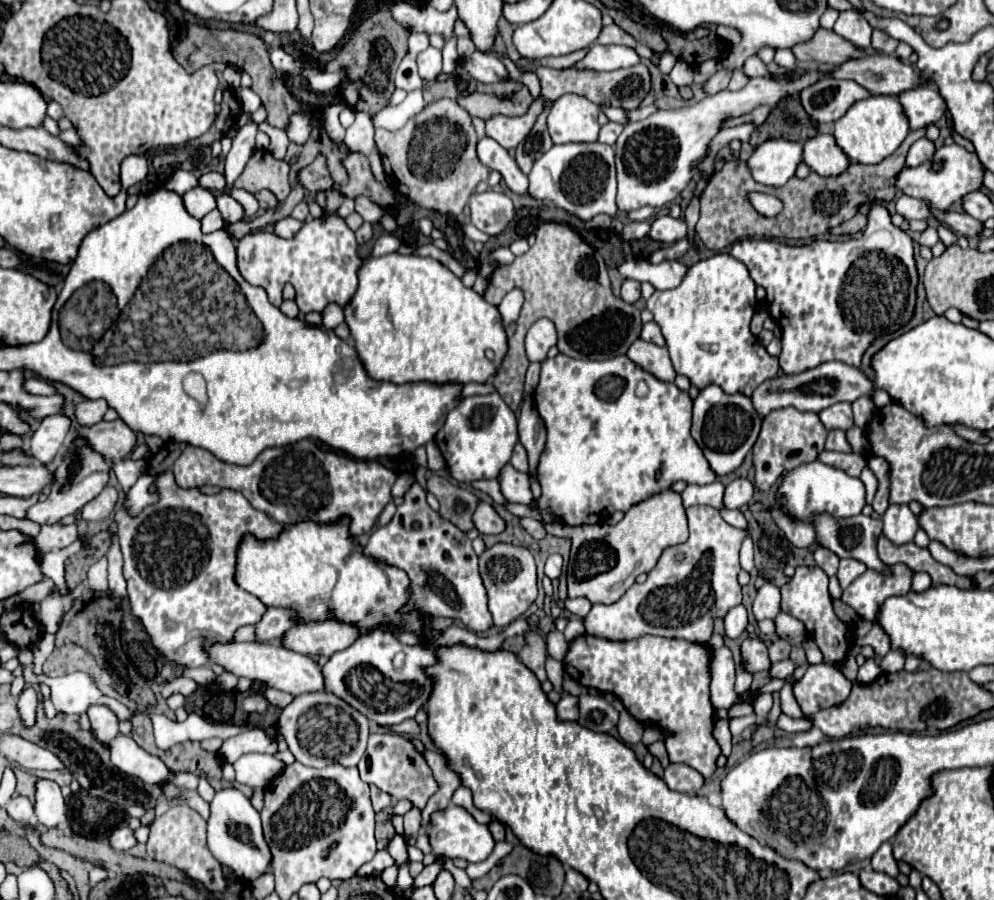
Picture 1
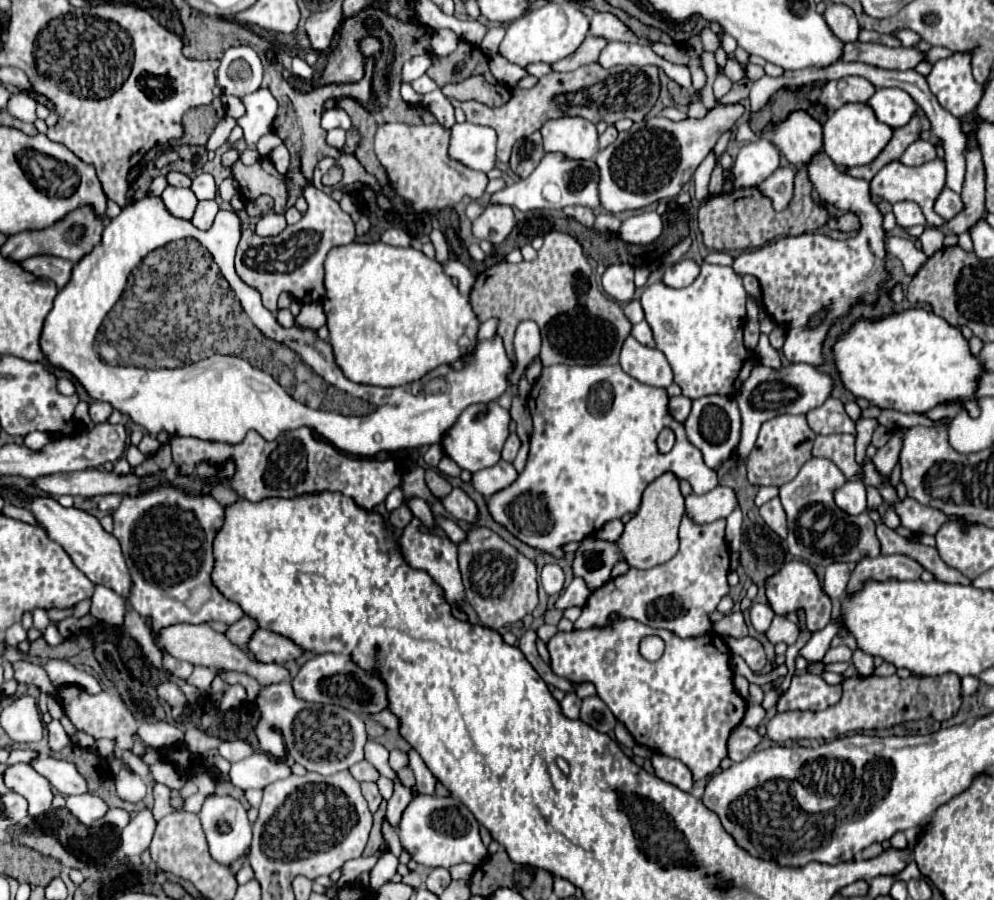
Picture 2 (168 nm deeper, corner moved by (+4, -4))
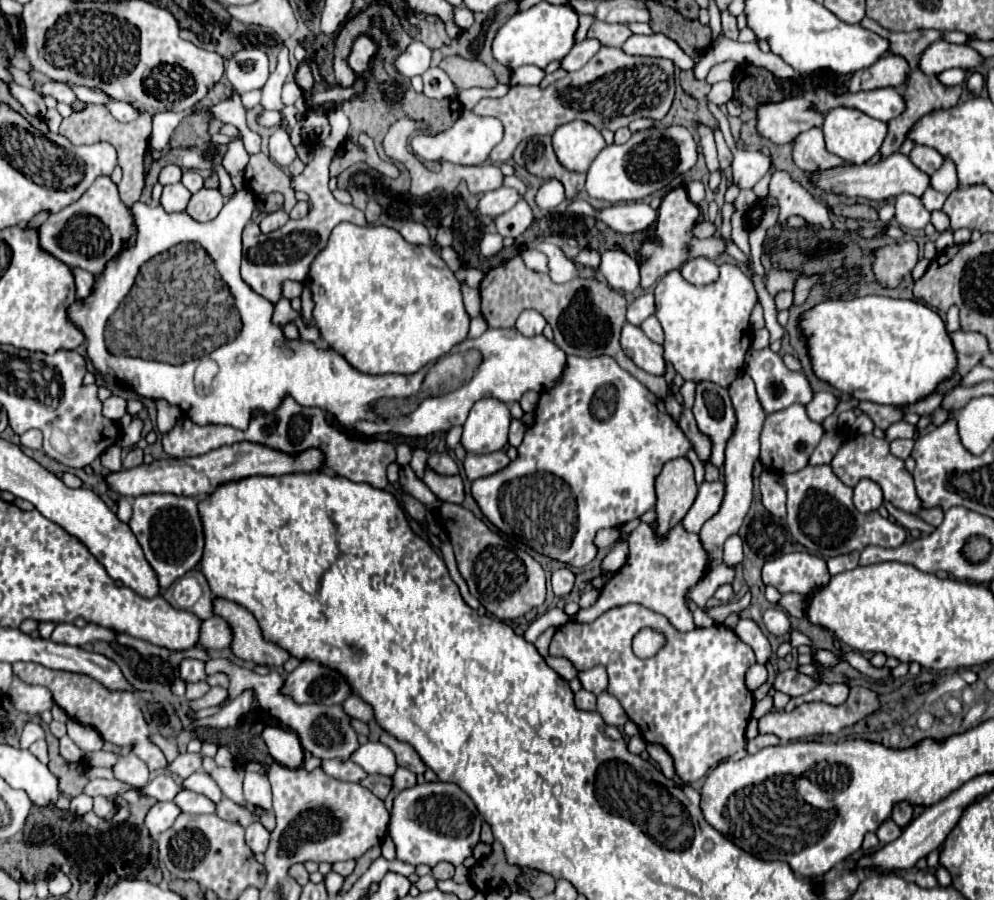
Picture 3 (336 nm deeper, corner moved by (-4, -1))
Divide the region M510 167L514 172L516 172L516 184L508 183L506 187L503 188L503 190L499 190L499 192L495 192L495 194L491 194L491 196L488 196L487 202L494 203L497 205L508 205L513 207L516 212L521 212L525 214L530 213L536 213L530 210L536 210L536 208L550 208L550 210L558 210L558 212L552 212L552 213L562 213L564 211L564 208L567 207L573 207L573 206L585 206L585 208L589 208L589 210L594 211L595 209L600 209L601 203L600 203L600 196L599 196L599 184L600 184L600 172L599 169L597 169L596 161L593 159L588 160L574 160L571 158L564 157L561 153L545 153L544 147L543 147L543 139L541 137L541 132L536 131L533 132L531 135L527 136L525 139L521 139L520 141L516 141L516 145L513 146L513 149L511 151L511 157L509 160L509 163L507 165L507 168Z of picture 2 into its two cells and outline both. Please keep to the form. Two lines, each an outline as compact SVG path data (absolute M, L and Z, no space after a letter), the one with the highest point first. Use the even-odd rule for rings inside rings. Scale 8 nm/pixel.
M533 132L527 138L516 141L507 168L512 168L518 174L515 175L516 178L527 178L536 169L544 155L541 132Z
M545 153L536 169L527 178L516 178L515 181L516 184L511 184L510 182L503 190L488 196L487 202L497 205L508 205L513 207L516 212L525 214L536 213L530 211L536 210L536 208L550 208L550 210L558 210L558 212L552 213L562 213L564 208L573 206L585 206L585 208L589 208L592 211L594 211L594 208L600 209L601 207L599 196L600 172L597 169L596 161L593 159L574 160L564 157L561 153Z

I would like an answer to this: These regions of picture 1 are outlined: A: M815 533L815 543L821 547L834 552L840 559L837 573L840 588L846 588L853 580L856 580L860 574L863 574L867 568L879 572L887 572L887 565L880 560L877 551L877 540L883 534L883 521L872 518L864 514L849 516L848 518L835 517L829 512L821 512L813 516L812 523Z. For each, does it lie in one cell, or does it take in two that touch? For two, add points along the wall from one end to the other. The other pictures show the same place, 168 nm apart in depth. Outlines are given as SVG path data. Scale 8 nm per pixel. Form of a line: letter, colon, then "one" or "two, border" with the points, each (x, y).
A: two, border (840, 559), (857, 559), (867, 567)

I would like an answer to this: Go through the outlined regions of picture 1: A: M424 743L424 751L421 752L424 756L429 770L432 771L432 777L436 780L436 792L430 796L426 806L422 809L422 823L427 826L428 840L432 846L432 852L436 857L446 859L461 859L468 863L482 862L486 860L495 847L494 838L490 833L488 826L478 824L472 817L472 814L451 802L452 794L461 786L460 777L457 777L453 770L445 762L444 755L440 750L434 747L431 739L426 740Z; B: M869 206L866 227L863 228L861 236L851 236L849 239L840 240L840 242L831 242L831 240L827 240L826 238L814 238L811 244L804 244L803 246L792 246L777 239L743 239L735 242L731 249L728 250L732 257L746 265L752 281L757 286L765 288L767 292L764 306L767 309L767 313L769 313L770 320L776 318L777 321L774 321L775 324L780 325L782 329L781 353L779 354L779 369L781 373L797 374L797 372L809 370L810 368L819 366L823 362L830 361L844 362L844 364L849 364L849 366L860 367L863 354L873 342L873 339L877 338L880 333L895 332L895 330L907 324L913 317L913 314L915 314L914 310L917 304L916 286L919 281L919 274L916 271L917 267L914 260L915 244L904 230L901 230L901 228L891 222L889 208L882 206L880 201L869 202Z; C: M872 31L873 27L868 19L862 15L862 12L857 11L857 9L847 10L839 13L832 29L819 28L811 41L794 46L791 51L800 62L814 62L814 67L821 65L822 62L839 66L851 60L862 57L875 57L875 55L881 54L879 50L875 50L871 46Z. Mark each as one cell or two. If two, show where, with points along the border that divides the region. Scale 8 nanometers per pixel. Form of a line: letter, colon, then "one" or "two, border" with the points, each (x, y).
A: two, border (451, 803), (442, 808), (435, 809), (428, 816), (427, 825)
B: one
C: two, border (830, 29), (855, 45), (860, 47), (870, 46)

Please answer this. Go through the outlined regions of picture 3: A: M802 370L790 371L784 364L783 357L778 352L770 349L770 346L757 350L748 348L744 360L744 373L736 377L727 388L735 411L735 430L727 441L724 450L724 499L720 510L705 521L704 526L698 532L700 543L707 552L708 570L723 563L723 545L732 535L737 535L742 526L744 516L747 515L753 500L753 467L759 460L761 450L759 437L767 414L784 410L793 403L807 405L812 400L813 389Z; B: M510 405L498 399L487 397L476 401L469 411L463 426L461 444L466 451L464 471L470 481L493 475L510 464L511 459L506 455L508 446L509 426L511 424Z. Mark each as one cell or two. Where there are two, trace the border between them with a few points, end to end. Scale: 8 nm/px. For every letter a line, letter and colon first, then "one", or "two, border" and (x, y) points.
A: two, border (744, 373), (752, 379), (756, 397), (766, 414)
B: two, border (504, 450), (500, 449), (483, 454), (466, 452)

